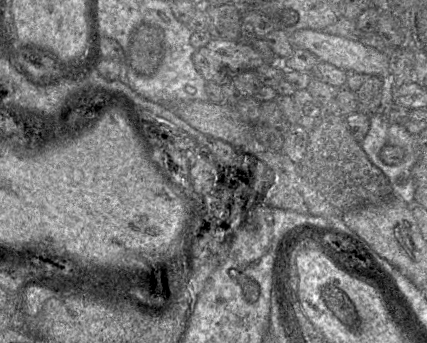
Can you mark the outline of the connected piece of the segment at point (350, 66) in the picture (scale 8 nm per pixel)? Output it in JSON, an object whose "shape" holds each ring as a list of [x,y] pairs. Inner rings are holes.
{"shape":[[[302,29],[291,34],[296,49],[305,49],[313,53],[319,61],[332,64],[346,72],[369,74],[383,79],[391,78],[391,59],[385,54],[361,42],[322,31]]]}

